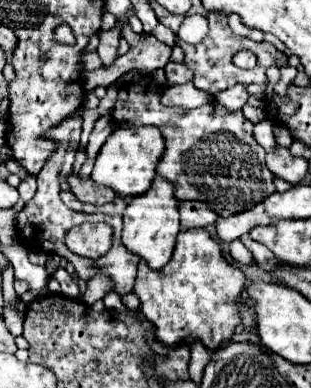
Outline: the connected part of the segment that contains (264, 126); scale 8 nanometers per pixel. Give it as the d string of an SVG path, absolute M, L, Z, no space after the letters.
M264 119L264 121L260 121L260 123L254 125L254 139L256 139L258 145L262 145L264 149L274 149L274 147L276 147L272 129L274 129L274 125L272 125L270 119Z

